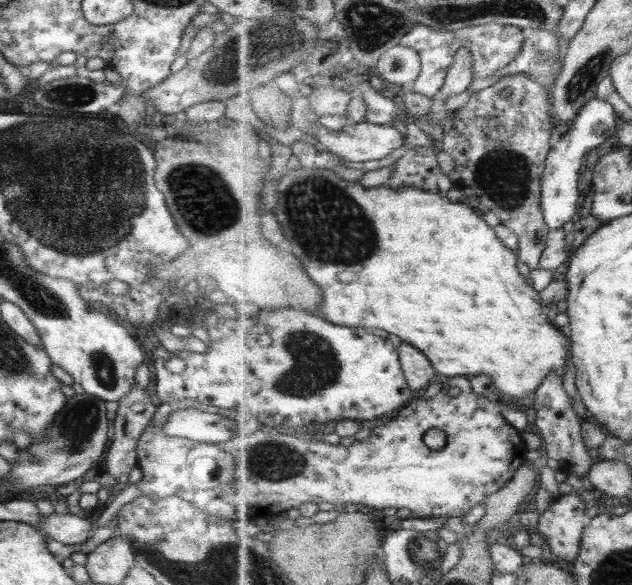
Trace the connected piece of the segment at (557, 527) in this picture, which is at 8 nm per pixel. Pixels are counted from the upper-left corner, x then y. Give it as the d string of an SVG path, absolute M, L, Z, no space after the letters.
M574 492L558 496L547 512L538 516L538 534L547 541L550 552L564 561L574 562L585 533L587 504Z

